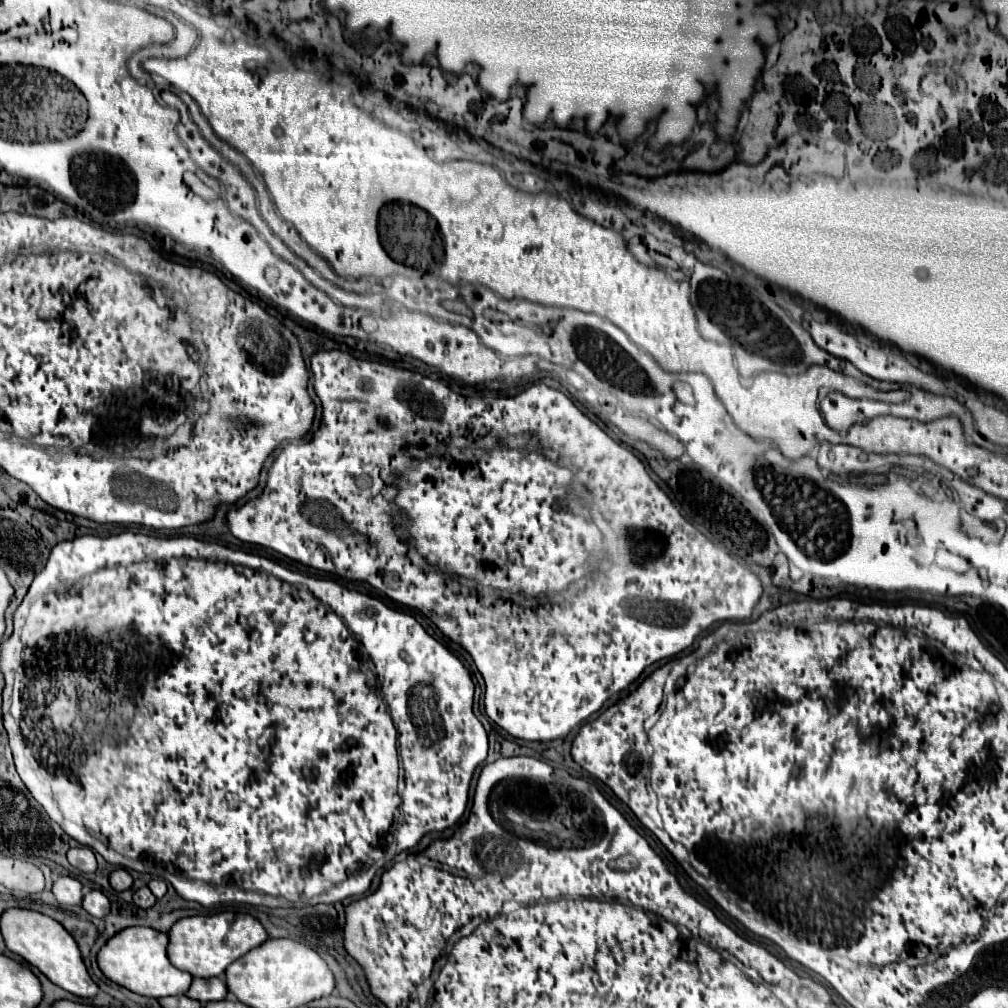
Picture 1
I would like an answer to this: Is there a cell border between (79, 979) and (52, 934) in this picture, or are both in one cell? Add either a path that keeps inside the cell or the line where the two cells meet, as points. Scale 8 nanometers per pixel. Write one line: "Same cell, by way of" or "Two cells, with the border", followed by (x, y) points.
Same cell, by way of (74, 972), (63, 963)

